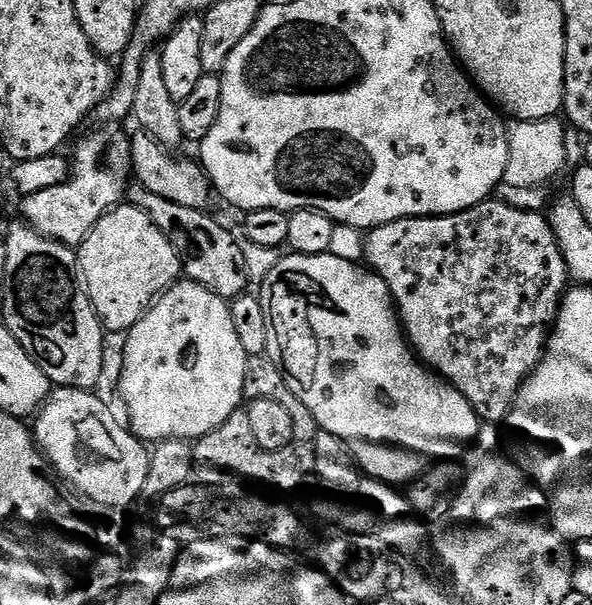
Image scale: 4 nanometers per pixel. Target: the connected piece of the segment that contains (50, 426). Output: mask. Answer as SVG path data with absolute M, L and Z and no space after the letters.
M56 387L44 399L48 400L33 423L33 435L48 464L63 469L90 493L89 498L127 510L135 499L143 496L151 461L149 448L130 427L122 428L106 402L95 395L94 391L82 388Z

